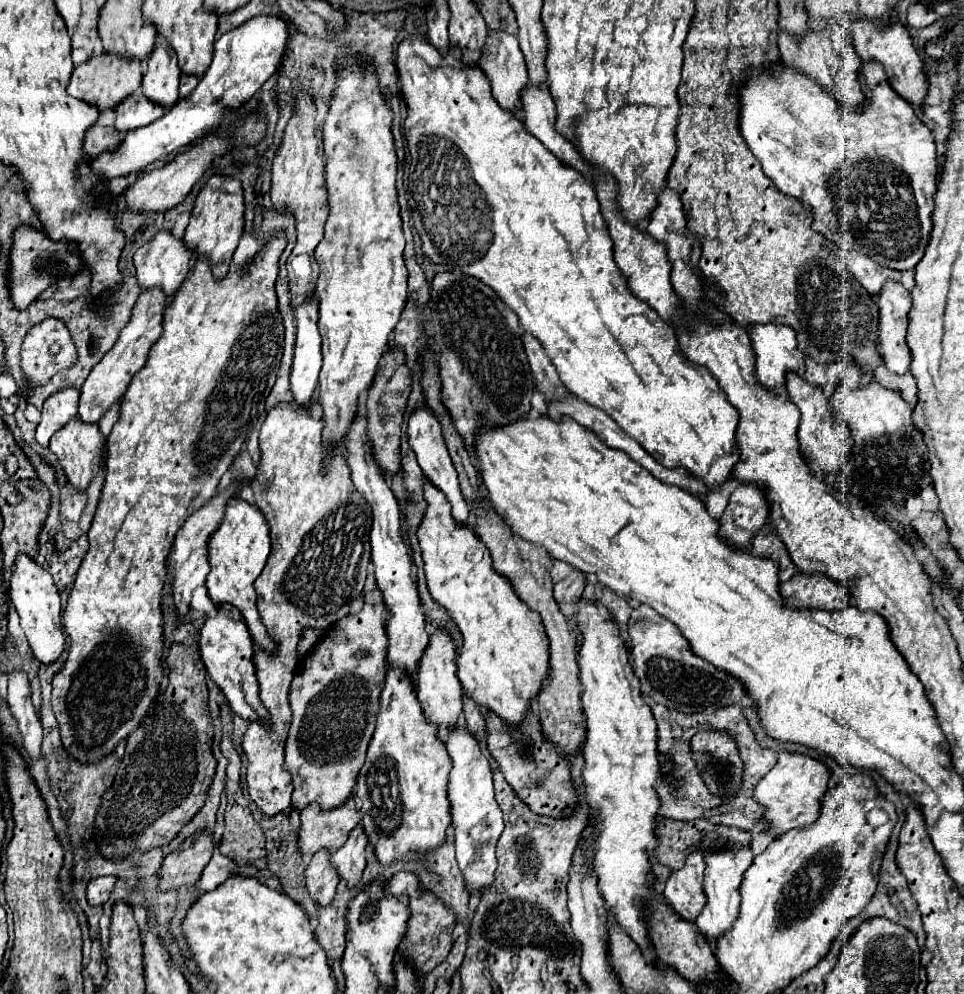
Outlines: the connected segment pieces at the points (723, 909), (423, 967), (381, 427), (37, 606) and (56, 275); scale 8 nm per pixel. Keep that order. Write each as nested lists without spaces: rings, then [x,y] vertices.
[[[749,846],[743,848],[725,848],[721,852],[707,852],[705,854],[705,880],[703,880],[703,892],[707,896],[707,904],[701,910],[699,918],[695,918],[695,924],[699,930],[713,942],[719,934],[727,932],[737,914],[739,914],[739,884],[743,880],[745,870],[751,866],[753,854]]]
[[[397,872],[391,880],[389,880],[389,894],[399,896],[399,894],[407,894],[411,900],[411,918],[407,922],[407,934],[399,946],[399,956],[407,956],[411,960],[411,964],[419,970],[419,976],[425,978],[437,964],[441,964],[447,954],[451,952],[453,946],[453,928],[455,928],[455,912],[449,910],[441,898],[437,898],[435,894],[431,894],[431,890],[423,890],[417,876],[413,872]]]
[[[389,348],[383,356],[381,368],[373,378],[373,384],[367,390],[367,422],[369,422],[369,438],[373,442],[373,456],[377,464],[389,474],[393,474],[399,468],[399,436],[409,394],[411,394],[411,370],[407,370],[401,350]]]
[[[21,554],[11,574],[9,596],[17,608],[17,614],[21,618],[21,628],[27,636],[35,660],[41,664],[53,664],[65,650],[65,636],[61,630],[61,598],[51,574],[43,570],[39,564],[35,564],[31,558]]]
[[[23,226],[13,236],[13,248],[11,248],[11,276],[9,276],[9,292],[15,300],[17,308],[25,308],[31,304],[39,294],[43,294],[47,288],[55,290],[59,280],[65,280],[81,268],[83,262],[75,248],[67,242],[53,242],[45,236],[45,232],[33,230],[29,226]]]

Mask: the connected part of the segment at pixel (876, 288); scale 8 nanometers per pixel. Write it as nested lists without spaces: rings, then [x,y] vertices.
[[[841,250],[839,256],[847,262],[851,274],[855,276],[855,280],[867,290],[867,294],[871,296],[877,296],[881,294],[883,286],[887,280],[893,280],[893,282],[901,282],[901,272],[895,272],[895,270],[889,270],[885,266],[879,266],[875,264],[871,258],[855,252],[855,250]]]

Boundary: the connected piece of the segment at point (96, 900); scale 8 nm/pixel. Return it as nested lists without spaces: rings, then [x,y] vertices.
[[[99,876],[99,878],[91,880],[87,884],[87,892],[85,892],[89,906],[101,906],[101,904],[105,904],[109,900],[109,894],[111,894],[115,882],[117,882],[115,876]]]

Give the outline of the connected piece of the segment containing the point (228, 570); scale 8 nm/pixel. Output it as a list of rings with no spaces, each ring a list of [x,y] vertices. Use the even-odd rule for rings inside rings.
[[[233,498],[227,506],[225,512],[225,520],[219,526],[219,530],[215,530],[215,534],[209,540],[209,564],[211,564],[211,572],[207,576],[207,588],[209,588],[209,596],[213,600],[213,604],[219,608],[223,604],[233,604],[235,608],[241,610],[245,624],[255,640],[257,646],[261,646],[261,650],[265,652],[275,652],[275,642],[269,636],[267,628],[263,626],[259,612],[257,612],[257,594],[253,588],[253,582],[257,580],[257,576],[261,574],[267,558],[269,558],[269,550],[271,550],[271,540],[269,540],[269,526],[267,520],[263,518],[263,514],[247,504],[241,498]]]

